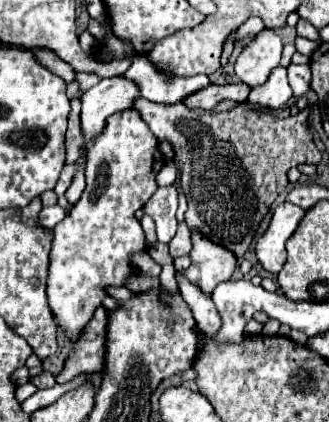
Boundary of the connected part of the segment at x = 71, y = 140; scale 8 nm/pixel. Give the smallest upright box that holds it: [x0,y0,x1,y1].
[66,99,82,163]

